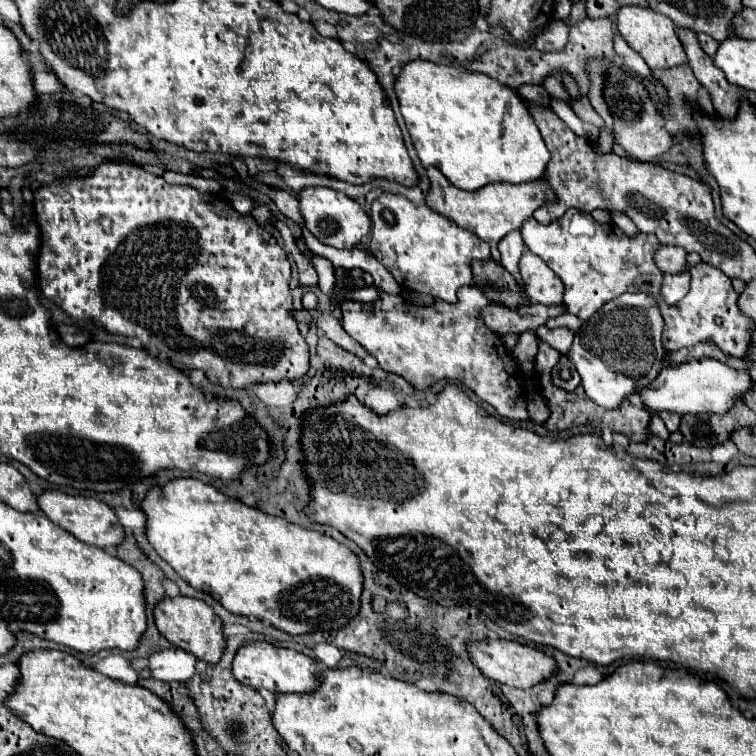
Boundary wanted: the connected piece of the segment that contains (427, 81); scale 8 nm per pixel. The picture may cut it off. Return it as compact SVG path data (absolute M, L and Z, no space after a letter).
M410 61L402 65L394 91L422 165L438 167L458 189L476 191L500 181L518 185L542 177L550 153L514 89L462 67Z

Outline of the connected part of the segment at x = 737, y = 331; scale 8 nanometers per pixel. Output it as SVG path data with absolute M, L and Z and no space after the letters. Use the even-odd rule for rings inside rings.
M700 262L689 269L691 274L690 291L676 305L660 307L664 317L664 335L662 345L666 351L676 351L684 347L694 347L698 343L712 343L724 355L742 359L748 349L748 327L754 327L752 319L746 319L738 307L738 293L732 289L730 279L716 267Z

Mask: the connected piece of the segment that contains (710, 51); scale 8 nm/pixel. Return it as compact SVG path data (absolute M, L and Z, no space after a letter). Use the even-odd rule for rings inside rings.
M700 33L700 35L698 35L698 41L700 41L702 49L706 51L706 55L710 55L710 57L716 55L716 47L720 45L718 41L714 41L714 39L712 39L710 35L706 35L706 33Z

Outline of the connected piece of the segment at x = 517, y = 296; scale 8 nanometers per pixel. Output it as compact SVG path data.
M494 259L472 261L472 277L474 287L480 287L480 291L484 291L484 297L488 297L490 303L504 305L508 309L528 305L528 301L522 297L518 281Z

